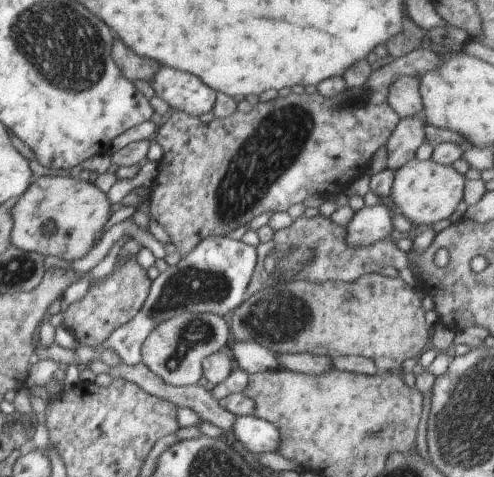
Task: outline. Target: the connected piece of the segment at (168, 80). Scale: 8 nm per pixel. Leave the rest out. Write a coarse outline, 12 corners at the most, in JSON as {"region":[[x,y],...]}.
{"region":[[160,67],[155,96],[177,111],[200,116],[216,92],[197,76]]}

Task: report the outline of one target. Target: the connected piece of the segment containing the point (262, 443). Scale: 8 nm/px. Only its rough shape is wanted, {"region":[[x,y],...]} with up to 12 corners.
{"region":[[236,416],[229,437],[251,456],[279,452],[276,425]]}

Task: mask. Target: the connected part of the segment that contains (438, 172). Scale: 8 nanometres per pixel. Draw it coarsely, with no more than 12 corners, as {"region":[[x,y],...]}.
{"region":[[414,158],[395,172],[389,201],[432,227],[463,200],[465,176]]}

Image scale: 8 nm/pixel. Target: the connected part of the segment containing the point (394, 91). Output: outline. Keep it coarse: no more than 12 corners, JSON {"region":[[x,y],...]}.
{"region":[[402,76],[387,99],[400,119],[422,113],[418,77]]}

